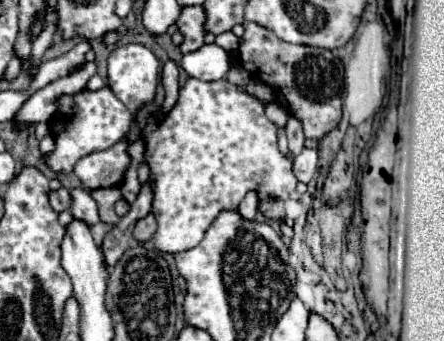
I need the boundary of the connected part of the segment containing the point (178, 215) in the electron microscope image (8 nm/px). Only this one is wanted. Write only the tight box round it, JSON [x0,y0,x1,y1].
[142,79,298,253]

